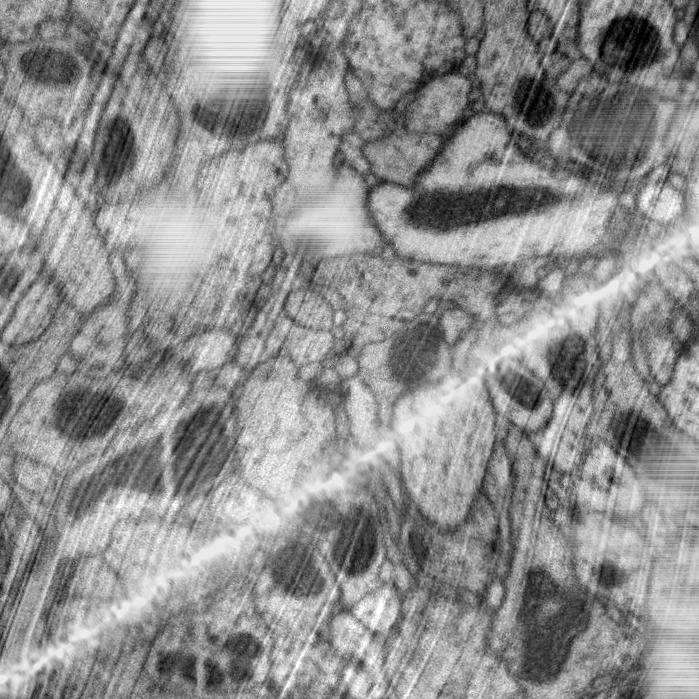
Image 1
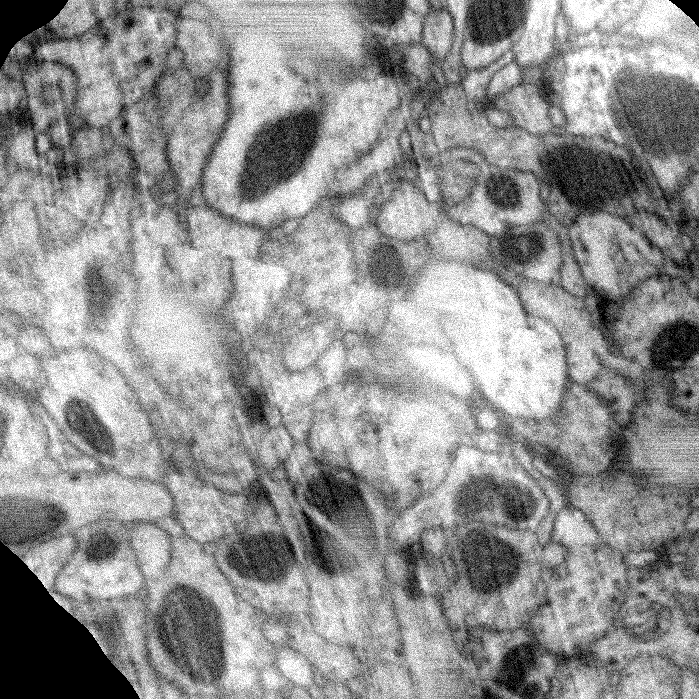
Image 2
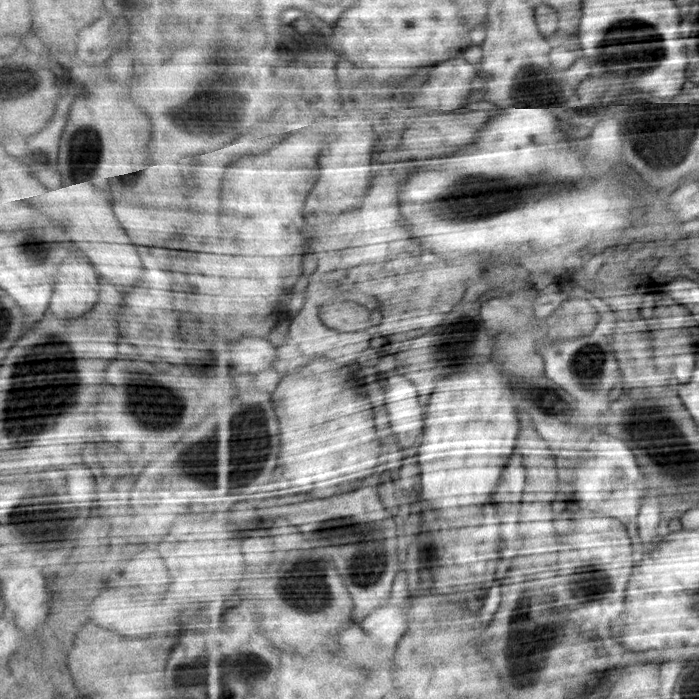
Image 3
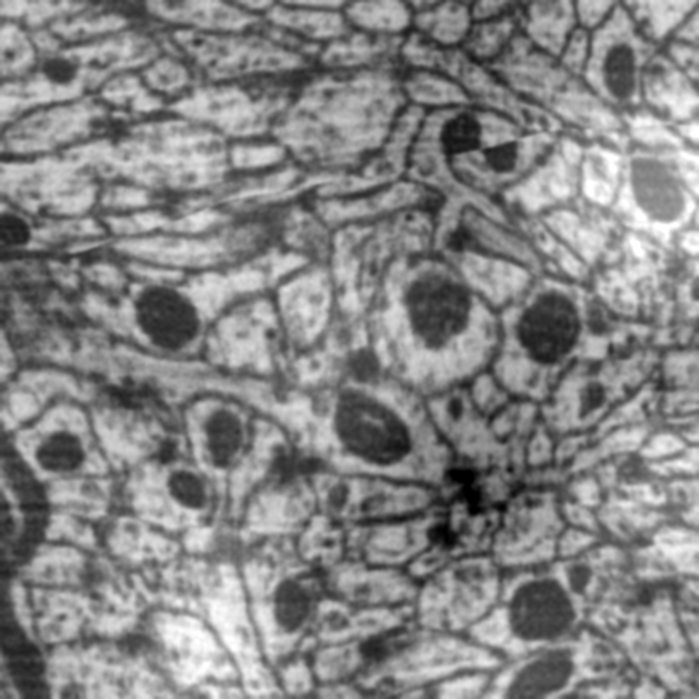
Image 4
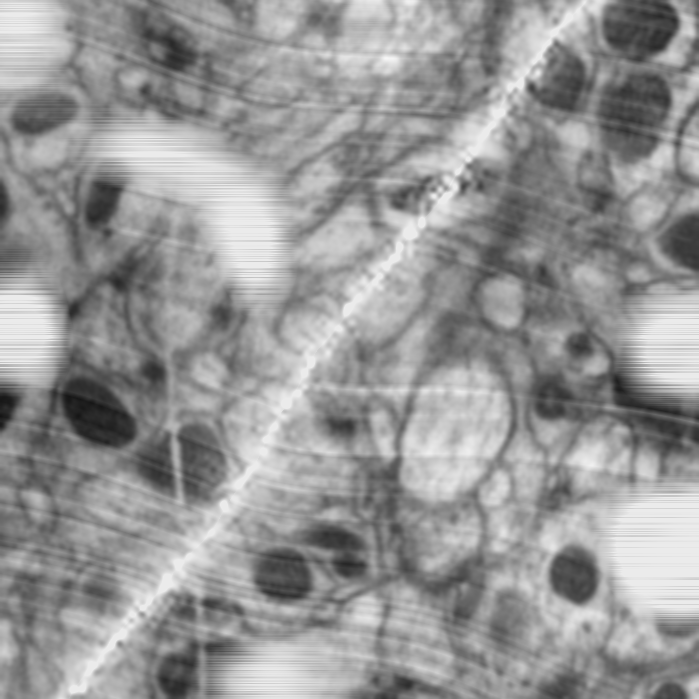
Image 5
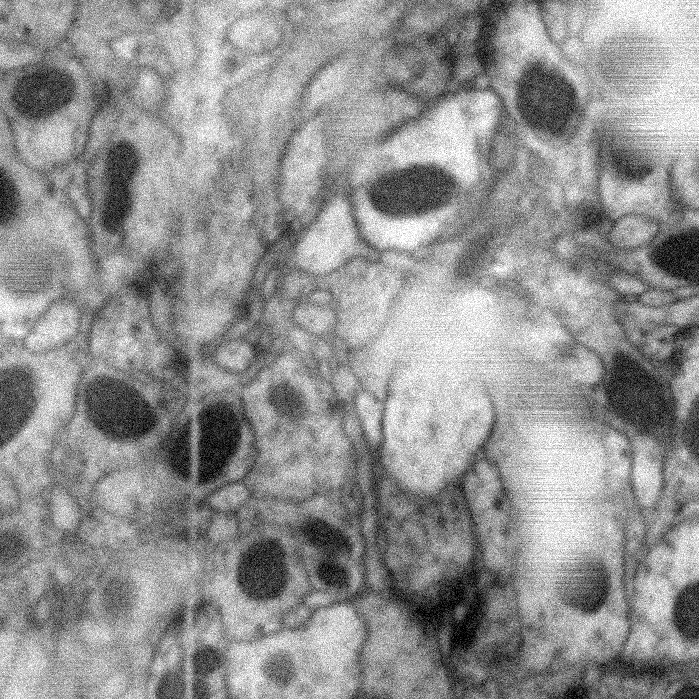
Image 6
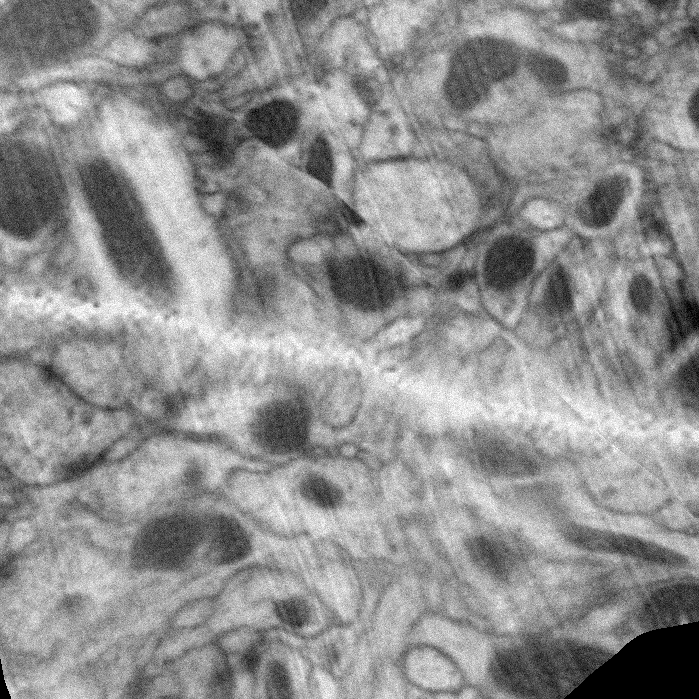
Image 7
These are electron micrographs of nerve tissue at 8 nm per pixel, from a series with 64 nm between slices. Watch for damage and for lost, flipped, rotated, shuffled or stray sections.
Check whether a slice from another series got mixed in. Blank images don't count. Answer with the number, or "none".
4

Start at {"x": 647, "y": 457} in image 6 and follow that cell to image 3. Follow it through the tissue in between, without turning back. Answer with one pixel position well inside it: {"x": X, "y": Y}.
{"x": 650, "y": 516}

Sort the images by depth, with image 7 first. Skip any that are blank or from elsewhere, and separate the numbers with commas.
7, 1, 3, 2, 5, 6

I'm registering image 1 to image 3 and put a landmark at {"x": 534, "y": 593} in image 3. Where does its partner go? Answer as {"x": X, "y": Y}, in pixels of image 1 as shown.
{"x": 543, "y": 586}

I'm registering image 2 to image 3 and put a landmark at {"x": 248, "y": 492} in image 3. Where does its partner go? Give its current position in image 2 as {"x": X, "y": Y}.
{"x": 381, "y": 540}

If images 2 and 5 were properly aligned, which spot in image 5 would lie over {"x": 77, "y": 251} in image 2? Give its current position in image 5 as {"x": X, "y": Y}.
{"x": 257, "y": 113}

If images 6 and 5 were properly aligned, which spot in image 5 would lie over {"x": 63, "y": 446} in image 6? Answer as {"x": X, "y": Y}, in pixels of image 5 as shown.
{"x": 40, "y": 448}

